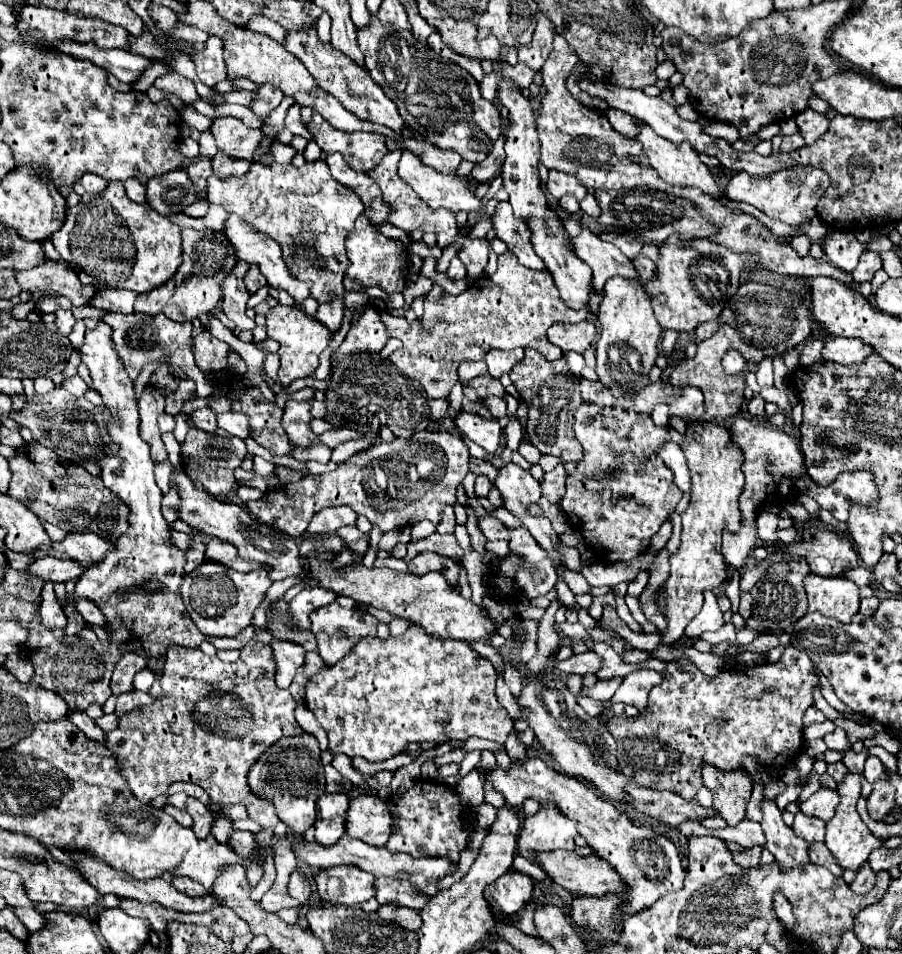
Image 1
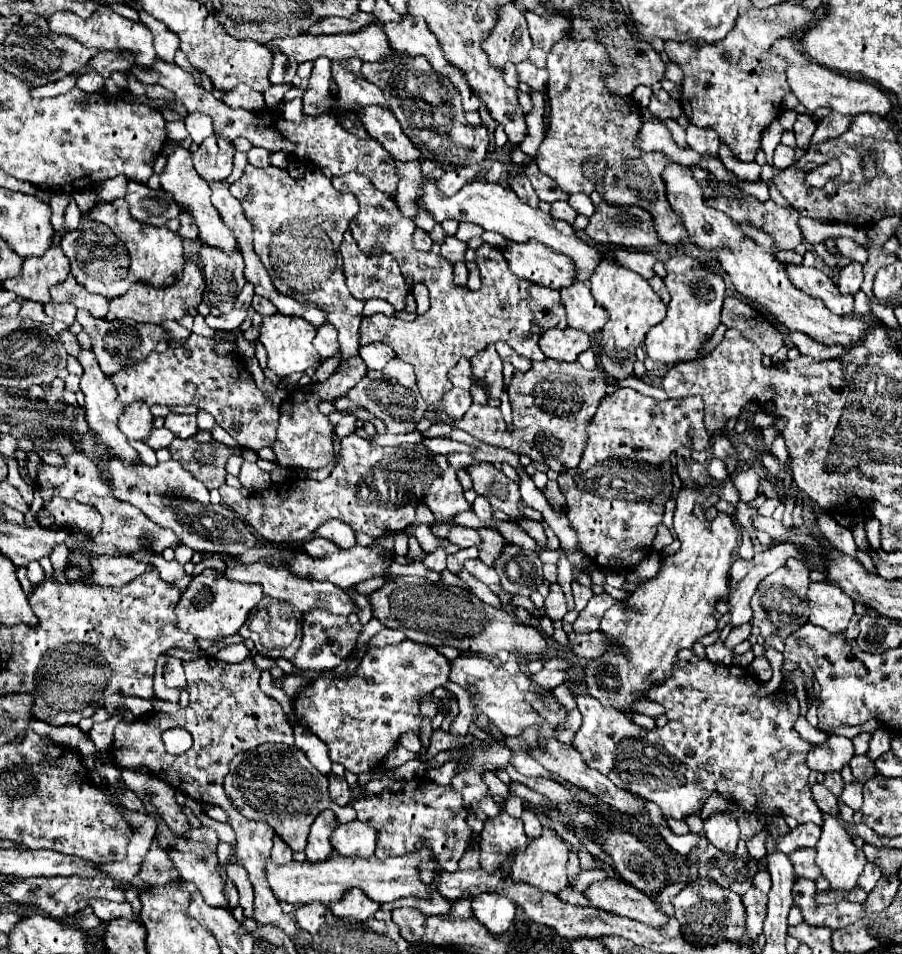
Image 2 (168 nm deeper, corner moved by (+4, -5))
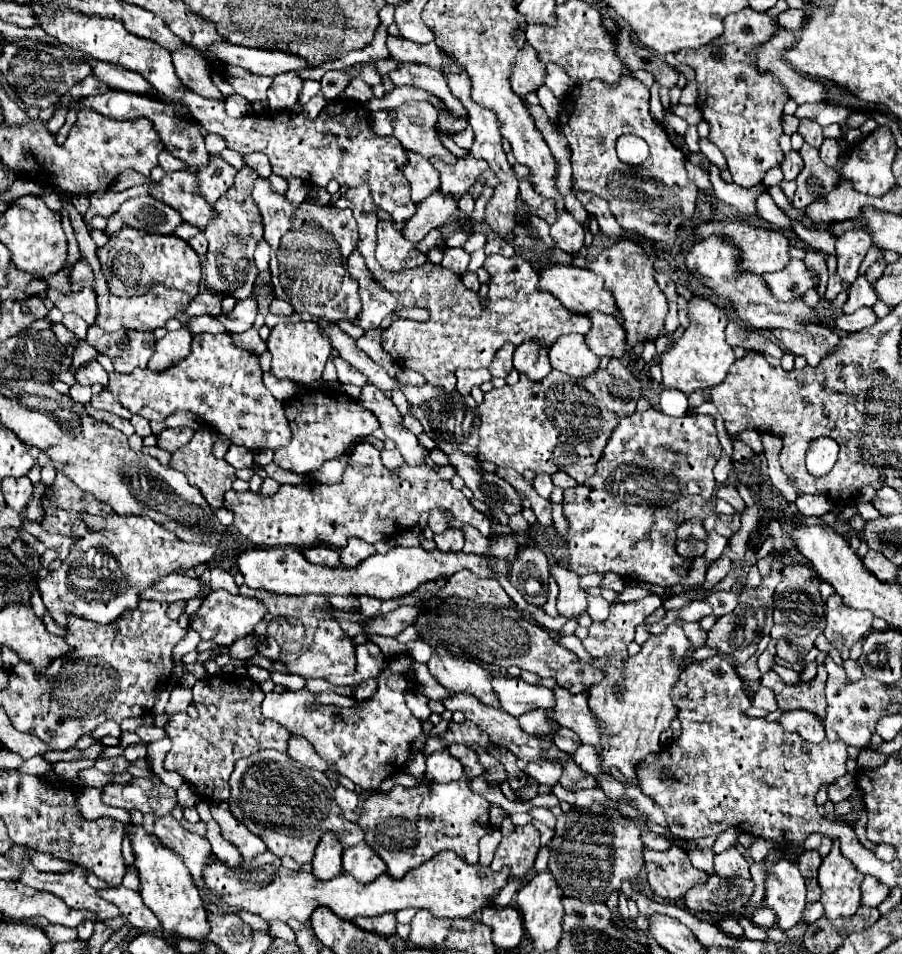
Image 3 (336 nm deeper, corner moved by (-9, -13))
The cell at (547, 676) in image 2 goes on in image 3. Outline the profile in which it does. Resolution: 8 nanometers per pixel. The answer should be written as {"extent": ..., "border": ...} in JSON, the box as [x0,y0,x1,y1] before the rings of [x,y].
{"extent":[492,676,554,716],"border":[[[494,676],[492,690],[496,690],[496,696],[500,698],[500,708],[512,716],[520,716],[536,708],[554,706],[552,688],[528,684],[528,682],[522,682],[520,678]]]}

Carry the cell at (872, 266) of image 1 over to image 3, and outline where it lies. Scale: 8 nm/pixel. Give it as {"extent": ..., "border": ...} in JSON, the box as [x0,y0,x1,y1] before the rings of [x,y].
{"extent":[842,276,878,314],"border":[[[858,276],[856,282],[848,290],[848,300],[842,306],[842,312],[844,314],[852,314],[852,312],[856,312],[862,306],[874,306],[876,300],[878,298],[876,298],[876,292],[874,292],[872,284],[866,280],[866,276]]]}

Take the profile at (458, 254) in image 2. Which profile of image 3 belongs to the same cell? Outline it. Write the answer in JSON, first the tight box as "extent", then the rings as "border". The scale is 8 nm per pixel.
{"extent":[442,248,470,274],"border":[[[446,248],[444,250],[444,260],[442,260],[442,266],[452,270],[454,274],[464,274],[466,272],[466,266],[468,266],[468,260],[470,260],[470,254],[464,252],[462,248]]]}

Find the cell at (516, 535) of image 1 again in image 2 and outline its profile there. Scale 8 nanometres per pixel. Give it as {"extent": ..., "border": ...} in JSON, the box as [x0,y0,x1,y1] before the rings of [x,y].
{"extent":[479,528,507,566],"border":[[[481,528],[479,530],[481,538],[483,538],[483,546],[479,546],[479,558],[487,564],[493,566],[495,560],[503,554],[507,540],[503,538],[501,532],[497,532],[495,528]]]}

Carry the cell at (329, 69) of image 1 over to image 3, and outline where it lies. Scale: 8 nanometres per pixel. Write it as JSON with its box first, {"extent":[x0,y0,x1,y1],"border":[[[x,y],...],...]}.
{"extent":[404,152,440,204],"border":[[[408,152],[410,154],[410,162],[404,168],[404,176],[410,182],[410,196],[414,204],[420,204],[424,198],[428,198],[428,194],[434,194],[440,188],[440,176],[436,172],[436,168],[428,162],[428,158],[416,154],[416,152]]]}

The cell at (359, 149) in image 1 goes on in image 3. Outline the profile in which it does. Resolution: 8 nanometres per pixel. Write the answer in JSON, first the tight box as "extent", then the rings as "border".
{"extent":[182,90,416,222],"border":[[[190,90],[184,92],[182,104],[206,132],[222,136],[230,150],[242,154],[264,152],[270,158],[272,172],[282,178],[294,176],[310,186],[326,186],[334,178],[346,186],[366,182],[376,206],[386,210],[394,222],[408,222],[416,212],[416,206],[410,200],[410,186],[404,176],[408,152],[400,146],[400,142],[396,142],[396,138],[376,136],[370,126],[368,110],[356,100],[342,98],[338,102],[328,102],[314,120],[308,120],[306,114],[294,112],[230,118],[224,110],[224,102],[200,98]]]}

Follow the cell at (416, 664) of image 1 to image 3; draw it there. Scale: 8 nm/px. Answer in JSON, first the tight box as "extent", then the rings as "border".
{"extent":[262,656,422,790],"border":[[[396,656],[380,676],[378,690],[370,700],[358,702],[352,708],[336,706],[314,706],[306,710],[314,700],[314,694],[307,689],[299,691],[270,692],[262,702],[262,712],[266,718],[280,722],[290,734],[306,738],[320,758],[336,766],[338,774],[352,780],[362,790],[376,790],[384,778],[394,774],[394,764],[404,768],[410,758],[412,744],[422,734],[422,722],[412,716],[404,702],[404,690],[408,690],[414,680],[396,668],[412,668],[414,660],[410,656]]]}

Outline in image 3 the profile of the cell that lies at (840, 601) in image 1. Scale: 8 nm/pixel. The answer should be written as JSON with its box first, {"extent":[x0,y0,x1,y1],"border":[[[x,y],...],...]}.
{"extent":[824,594,872,660],"border":[[[838,594],[826,600],[826,628],[824,636],[840,652],[842,660],[848,660],[850,646],[862,640],[872,628],[872,612],[854,610],[842,602]]]}

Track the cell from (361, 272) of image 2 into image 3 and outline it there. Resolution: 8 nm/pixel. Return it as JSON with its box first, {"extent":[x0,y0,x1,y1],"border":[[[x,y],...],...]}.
{"extent":[346,252,414,330],"border":[[[352,252],[348,256],[346,264],[348,264],[348,272],[352,274],[352,278],[358,280],[360,296],[362,296],[362,310],[360,310],[360,318],[356,318],[356,326],[360,326],[364,330],[378,328],[382,318],[386,318],[390,312],[400,310],[402,306],[414,306],[414,300],[410,296],[400,298],[402,294],[390,294],[384,288],[380,288],[372,280],[372,276],[358,252]]]}

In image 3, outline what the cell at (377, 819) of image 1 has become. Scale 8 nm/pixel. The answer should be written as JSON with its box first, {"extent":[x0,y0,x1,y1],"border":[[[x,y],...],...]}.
{"extent":[342,842,388,884],"border":[[[366,842],[346,848],[342,862],[344,862],[344,872],[358,878],[360,884],[368,884],[388,870],[380,860],[380,856]]]}

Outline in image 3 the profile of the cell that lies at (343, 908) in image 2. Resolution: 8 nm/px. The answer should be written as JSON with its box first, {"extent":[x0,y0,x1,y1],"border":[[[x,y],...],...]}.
{"extent":[358,914,396,938],"border":[[[382,914],[382,916],[376,916],[372,918],[374,924],[358,924],[360,928],[364,928],[366,932],[376,932],[384,938],[390,938],[396,934],[396,918],[394,914]]]}

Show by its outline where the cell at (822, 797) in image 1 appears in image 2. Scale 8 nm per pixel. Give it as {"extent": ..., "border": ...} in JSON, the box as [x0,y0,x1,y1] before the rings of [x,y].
{"extent":[573,650,823,824],"border":[[[681,650],[677,654],[671,678],[655,684],[647,692],[651,702],[665,706],[665,716],[669,718],[663,728],[651,730],[635,726],[623,712],[599,704],[589,694],[573,692],[577,708],[583,716],[583,724],[575,734],[573,746],[583,756],[587,766],[605,774],[619,788],[649,798],[663,810],[667,818],[685,820],[689,814],[703,808],[711,792],[725,792],[745,812],[771,814],[775,808],[779,808],[783,814],[793,816],[799,824],[821,824],[823,812],[819,810],[811,788],[807,786],[807,752],[811,744],[801,740],[793,728],[795,720],[799,718],[799,700],[795,692],[785,690],[785,686],[781,686],[777,692],[759,696],[757,692],[763,688],[763,682],[747,672],[747,668],[735,664],[713,664],[709,660],[697,658],[691,650]]]}

